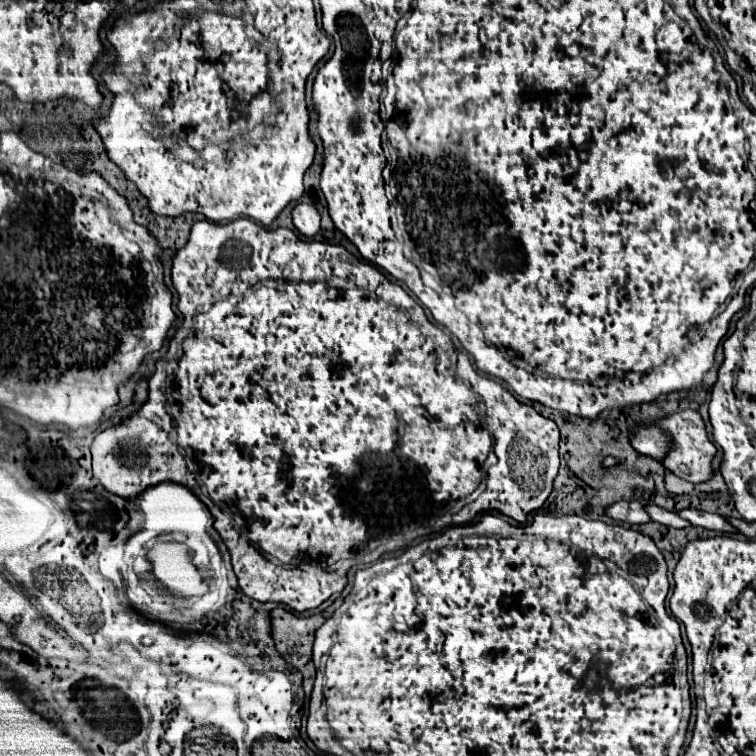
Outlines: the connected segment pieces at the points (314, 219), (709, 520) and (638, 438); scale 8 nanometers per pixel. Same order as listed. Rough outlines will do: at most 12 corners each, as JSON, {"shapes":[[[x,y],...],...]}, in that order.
{"shapes":[[[298,204],[292,222],[304,236],[320,230],[320,214],[312,204]],[[680,510],[678,516],[692,526],[736,532],[718,514],[702,510]],[[658,426],[640,428],[632,446],[646,456],[662,460],[668,438]]]}

